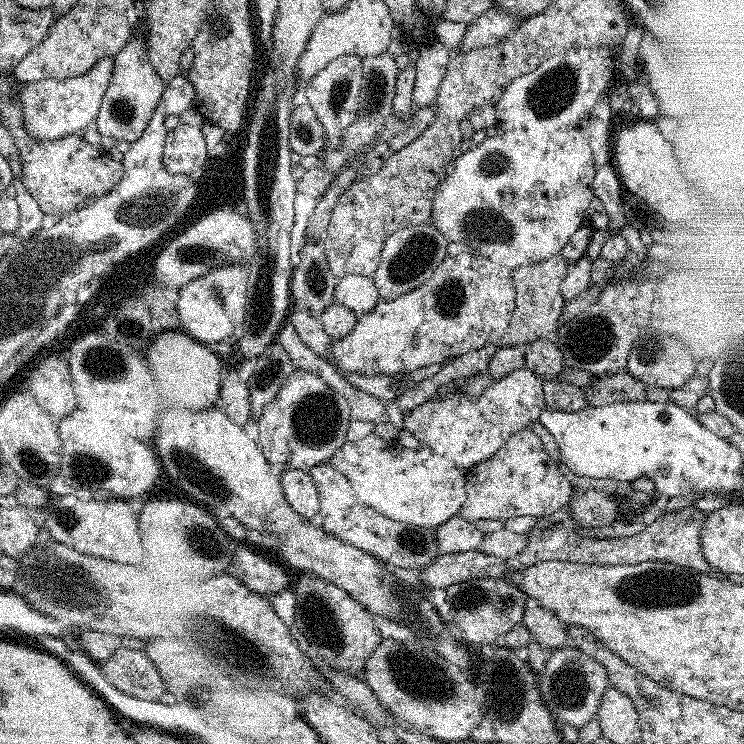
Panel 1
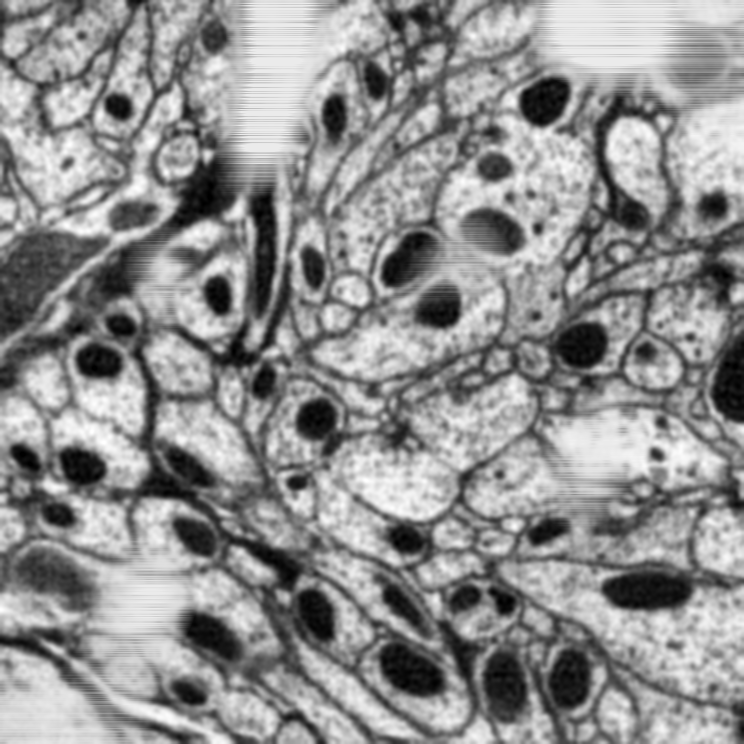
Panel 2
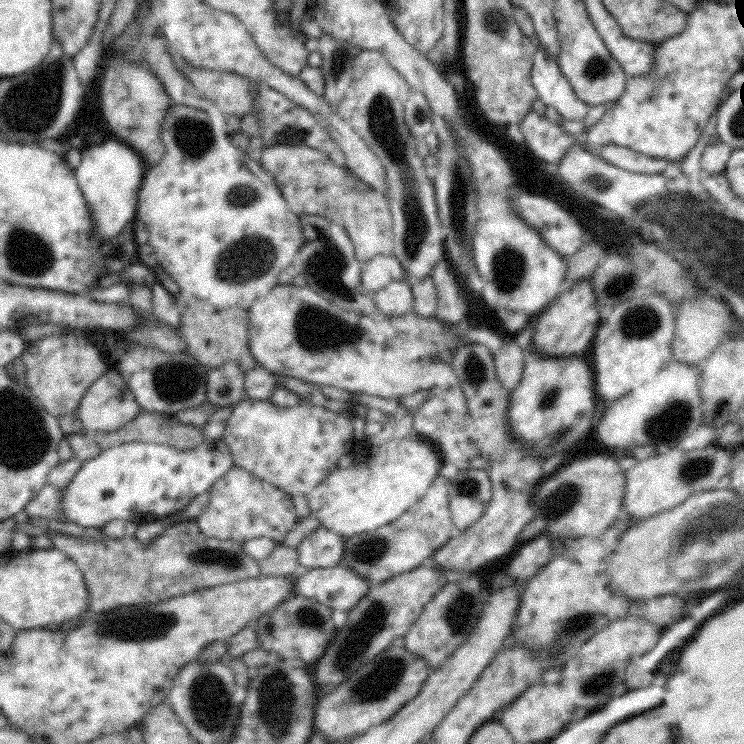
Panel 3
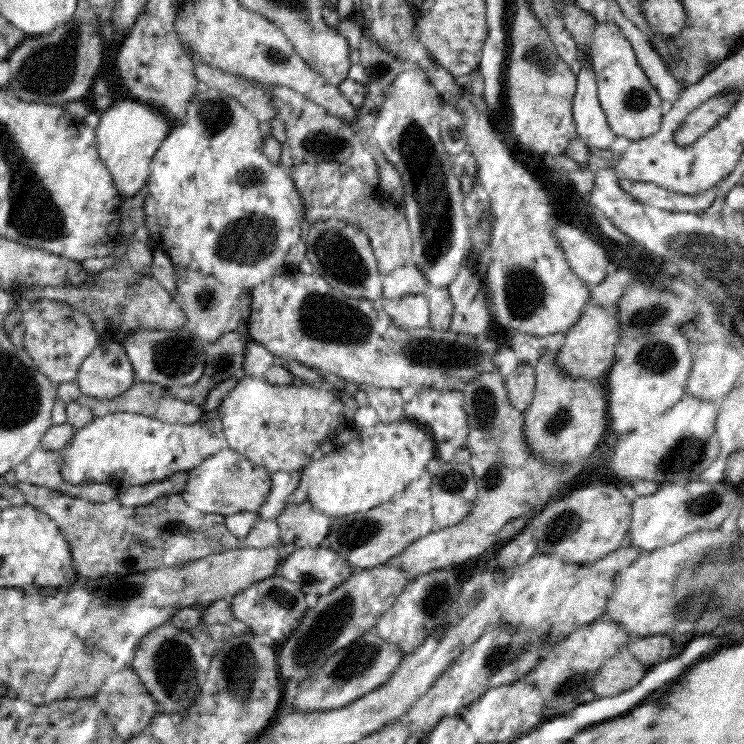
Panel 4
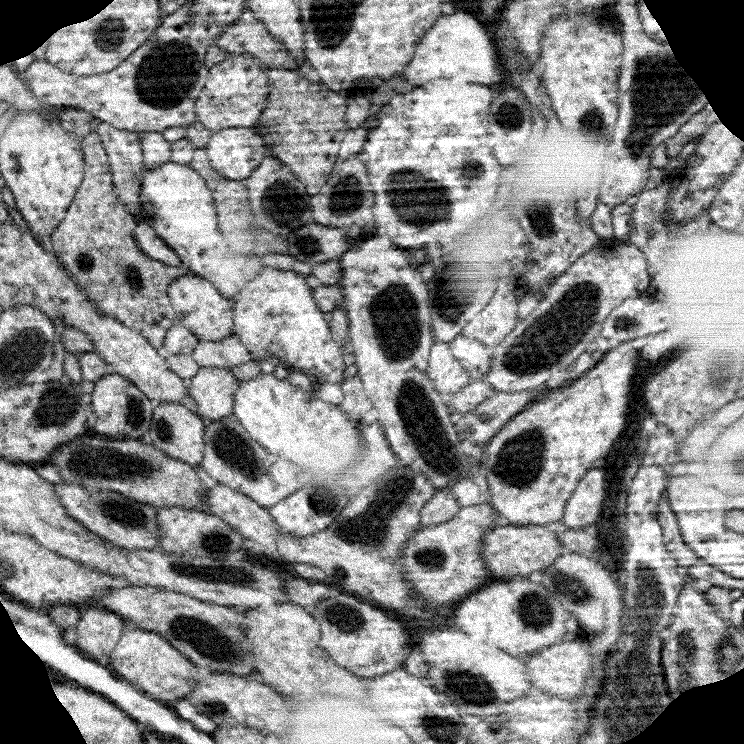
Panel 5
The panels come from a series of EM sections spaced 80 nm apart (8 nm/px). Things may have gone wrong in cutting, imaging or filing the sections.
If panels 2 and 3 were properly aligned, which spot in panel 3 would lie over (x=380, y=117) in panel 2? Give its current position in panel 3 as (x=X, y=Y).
(x=332, y=106)

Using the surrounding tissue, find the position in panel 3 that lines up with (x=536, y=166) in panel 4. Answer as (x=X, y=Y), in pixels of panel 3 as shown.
(x=508, y=140)

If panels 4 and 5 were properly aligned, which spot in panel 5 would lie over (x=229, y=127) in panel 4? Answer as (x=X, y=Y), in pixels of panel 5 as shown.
(x=509, y=123)

